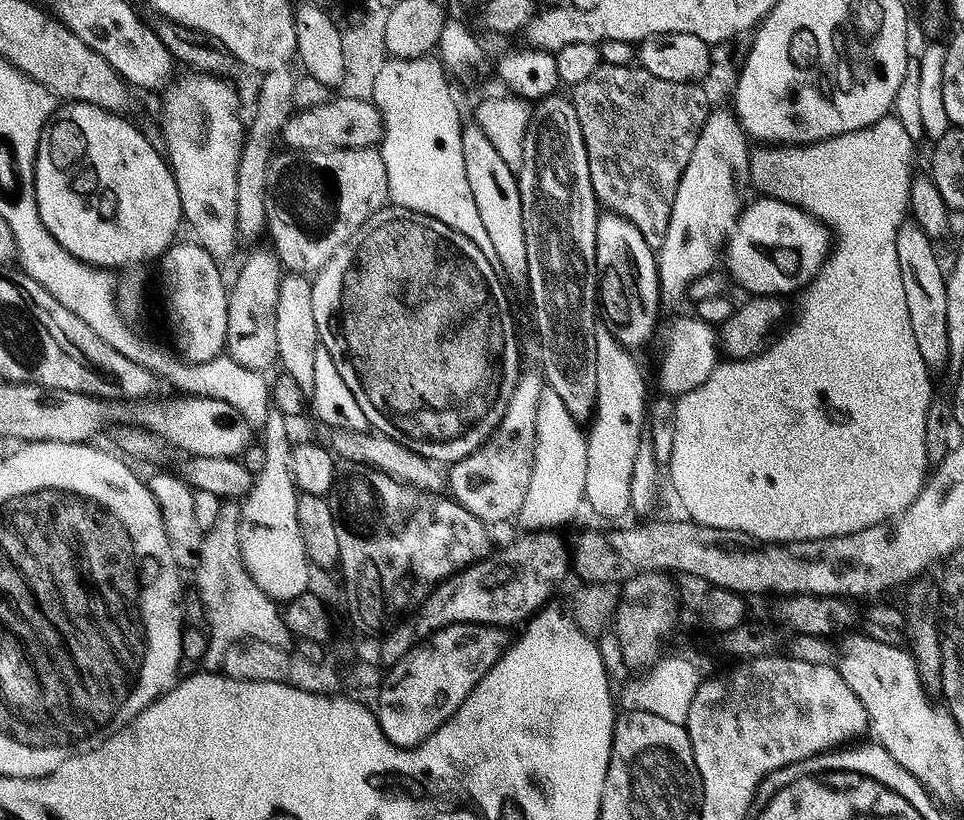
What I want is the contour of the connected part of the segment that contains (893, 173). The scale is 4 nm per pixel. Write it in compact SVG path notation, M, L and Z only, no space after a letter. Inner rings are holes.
M889 114L881 118L878 122L874 122L870 126L866 126L857 132L847 132L841 136L831 136L829 140L819 140L816 144L806 144L803 146L760 146L760 148L751 153L752 171L750 173L750 184L753 189L757 188L757 193L773 196L776 200L781 200L787 204L797 204L799 208L815 216L820 223L825 224L833 233L836 232L840 237L835 237L834 243L831 245L828 253L828 258L818 270L818 274L808 284L807 288L803 289L800 300L800 317L796 321L789 323L787 327L781 331L779 337L772 341L772 345L762 354L752 356L748 360L728 360L727 362L717 363L713 373L707 378L702 386L694 386L694 390L687 392L685 396L679 397L675 401L676 417L674 418L674 446L673 453L666 465L666 472L672 475L672 484L676 487L676 496L680 499L680 504L685 508L687 515L691 517L695 523L702 526L710 526L711 528L721 528L722 530L734 530L742 534L750 534L759 540L768 540L772 544L793 544L799 540L830 540L833 536L852 536L855 532L860 532L863 528L872 528L875 524L885 523L900 515L904 509L909 508L914 502L914 498L920 493L920 489L926 483L926 473L929 471L928 451L926 450L926 414L928 407L934 395L934 387L932 388L933 377L930 375L926 362L922 362L922 354L918 354L918 342L914 342L914 330L910 330L910 314L906 310L906 290L902 290L902 270L898 270L898 254L896 253L896 229L898 222L905 219L906 213L909 211L908 196L911 193L911 184L914 177L912 171L912 148L914 141L906 134L905 127L895 114Z

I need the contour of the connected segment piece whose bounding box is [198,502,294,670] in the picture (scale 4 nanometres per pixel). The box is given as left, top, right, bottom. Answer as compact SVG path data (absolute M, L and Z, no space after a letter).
M228 502L223 505L222 519L219 525L211 529L208 541L206 542L206 550L204 551L204 561L200 563L198 575L200 575L200 592L205 609L208 613L210 621L210 633L212 637L208 640L208 649L202 652L202 664L208 670L223 669L224 659L226 658L226 650L230 650L230 646L238 640L261 640L262 642L270 642L274 646L287 649L288 643L294 640L292 633L288 629L288 623L284 620L284 613L281 605L272 597L267 596L263 590L256 584L251 572L248 571L247 564L244 563L244 554L242 551L242 536L236 532L236 523L241 523L242 508L239 503Z

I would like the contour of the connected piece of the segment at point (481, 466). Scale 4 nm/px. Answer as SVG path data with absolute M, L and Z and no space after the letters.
M525 367L506 406L506 414L488 441L478 451L471 452L447 469L446 484L451 499L464 507L469 516L477 516L489 526L520 515L526 490L530 490L530 474L534 474L536 407L545 386L546 381L539 367Z

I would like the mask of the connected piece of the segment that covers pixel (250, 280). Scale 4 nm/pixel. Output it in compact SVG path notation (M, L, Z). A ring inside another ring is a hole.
M265 246L265 248L257 247L255 250L257 252L252 252L244 260L244 265L240 268L240 273L236 276L236 285L231 285L230 291L228 293L228 325L226 326L226 338L228 343L226 345L227 355L231 356L234 362L238 362L242 366L246 366L250 370L258 370L259 372L264 372L268 370L268 367L273 363L274 365L278 360L278 290L280 289L280 277L282 275L282 265L280 263L279 256L276 255L275 251L271 247Z

